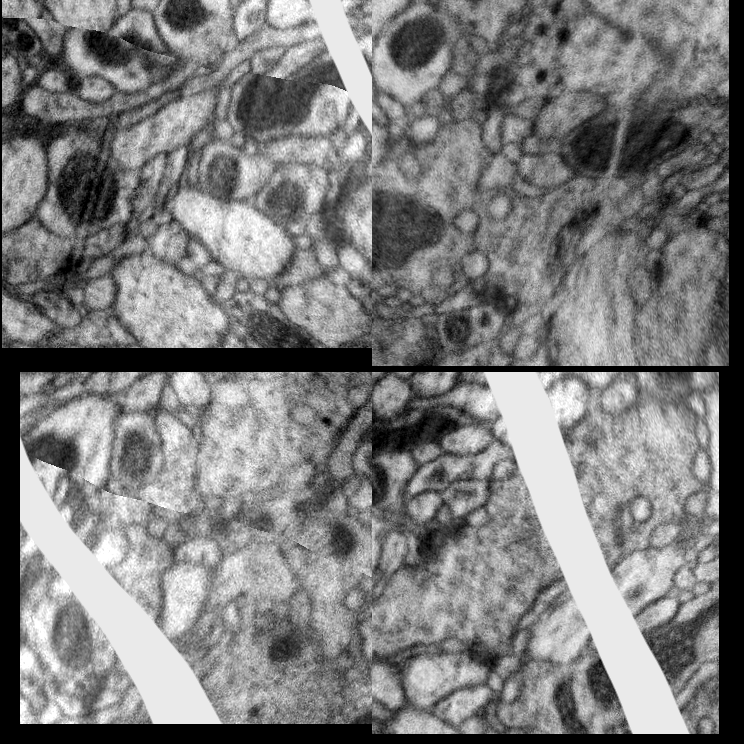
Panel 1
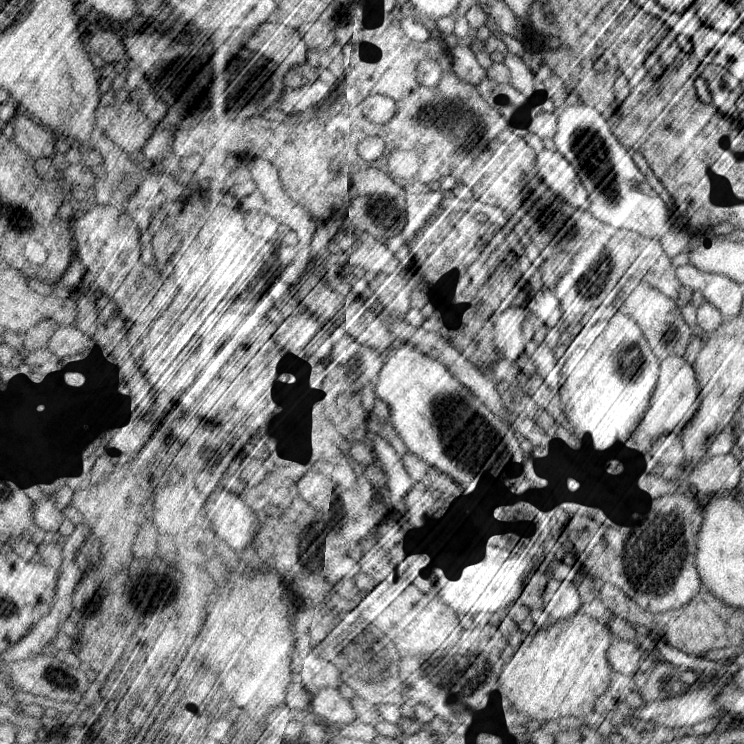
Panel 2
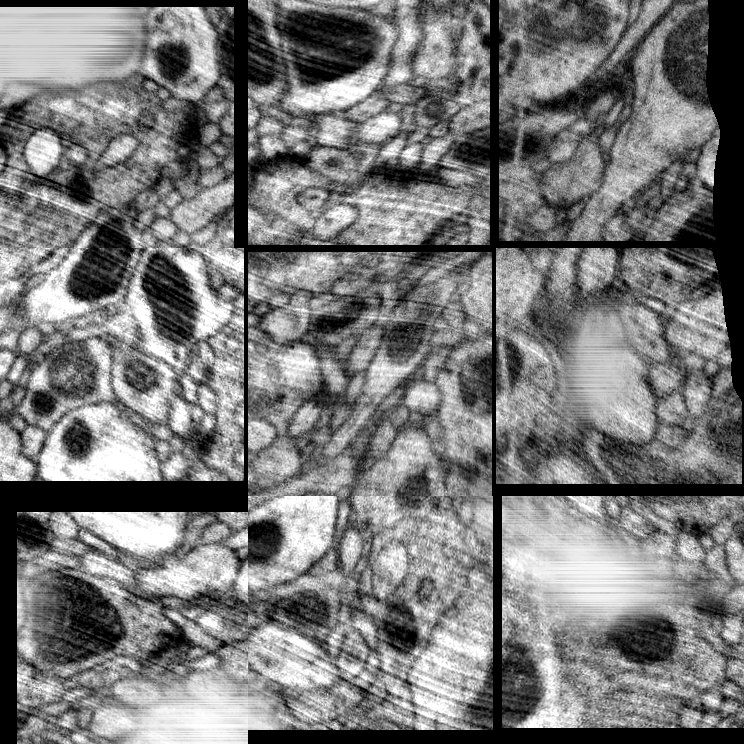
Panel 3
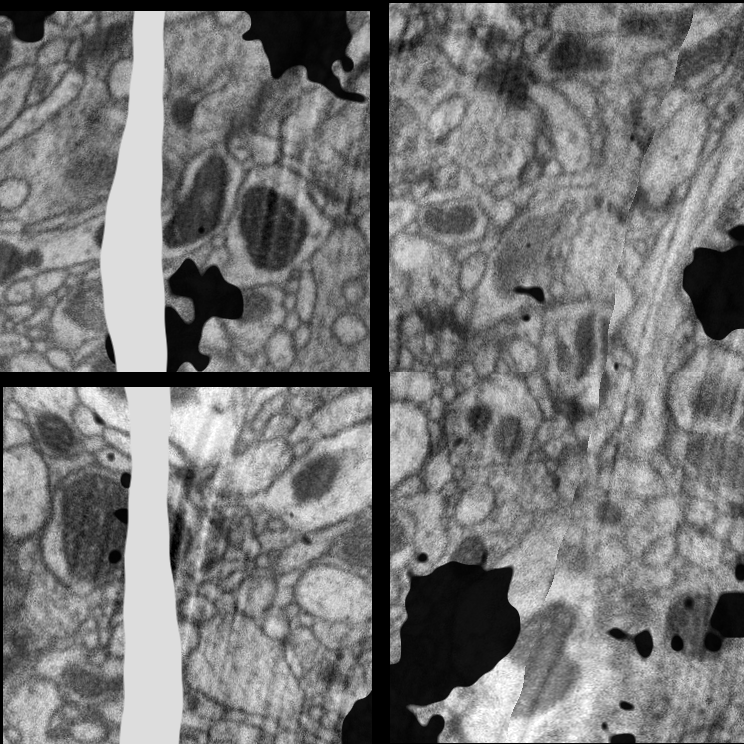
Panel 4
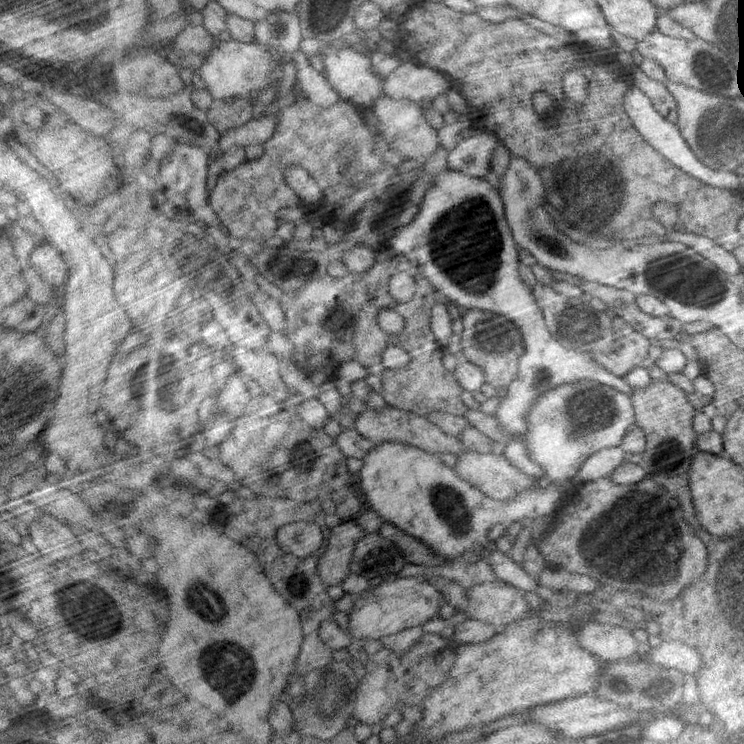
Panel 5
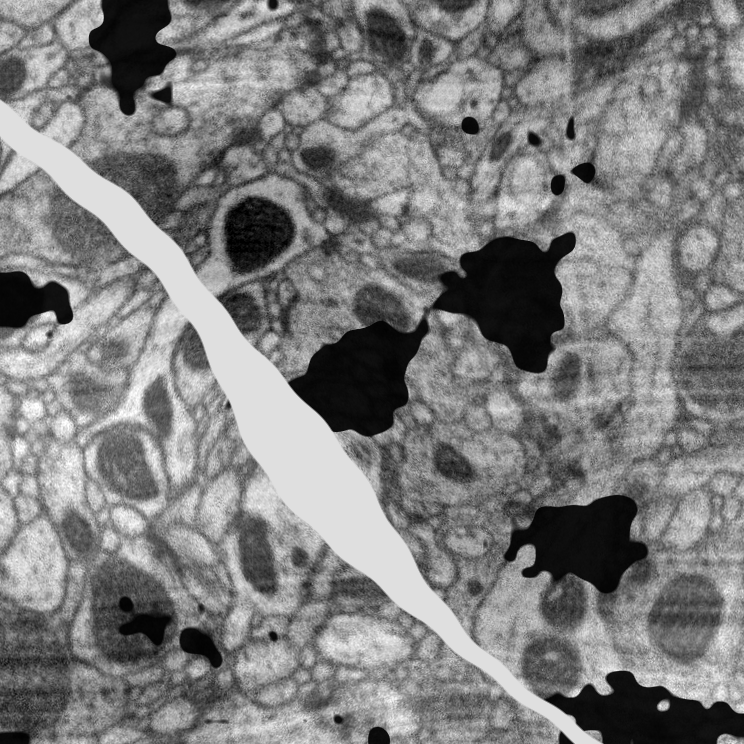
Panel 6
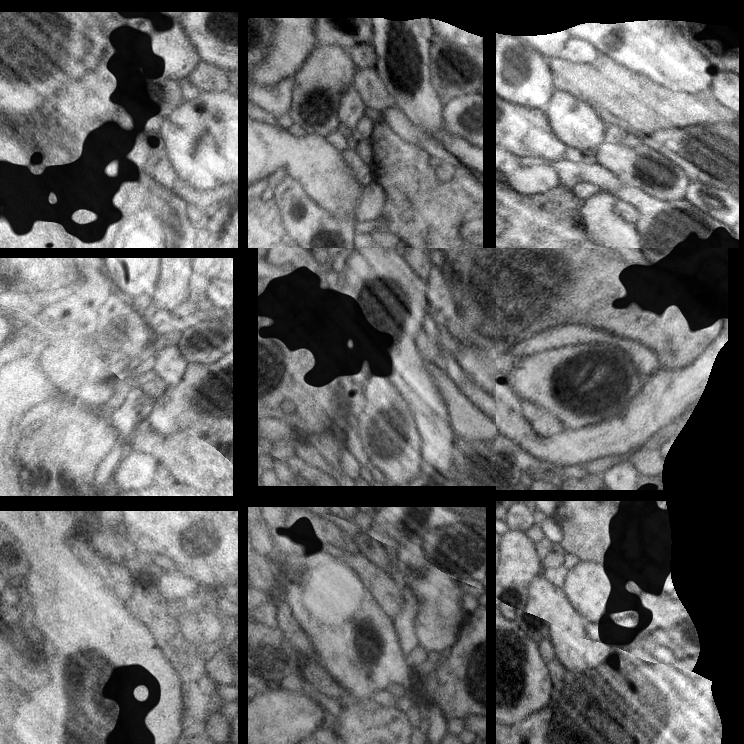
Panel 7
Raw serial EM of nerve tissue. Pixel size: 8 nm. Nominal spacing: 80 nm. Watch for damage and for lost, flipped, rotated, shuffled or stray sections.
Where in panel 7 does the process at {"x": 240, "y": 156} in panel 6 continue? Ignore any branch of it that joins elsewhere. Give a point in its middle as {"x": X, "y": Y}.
{"x": 418, "y": 256}

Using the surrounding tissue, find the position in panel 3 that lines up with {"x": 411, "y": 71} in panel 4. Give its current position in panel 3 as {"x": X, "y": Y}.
{"x": 291, "y": 190}

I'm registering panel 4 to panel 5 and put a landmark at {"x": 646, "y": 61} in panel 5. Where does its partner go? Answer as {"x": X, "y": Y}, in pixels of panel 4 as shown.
{"x": 59, "y": 44}

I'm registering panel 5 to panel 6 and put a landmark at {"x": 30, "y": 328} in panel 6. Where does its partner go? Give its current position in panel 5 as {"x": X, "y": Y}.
{"x": 659, "y": 295}

